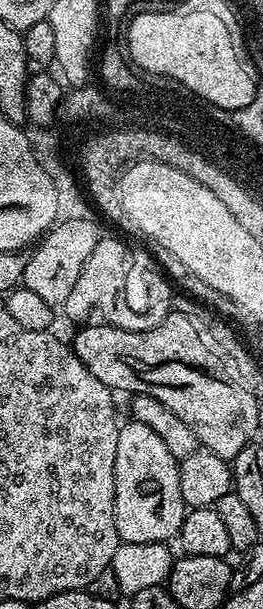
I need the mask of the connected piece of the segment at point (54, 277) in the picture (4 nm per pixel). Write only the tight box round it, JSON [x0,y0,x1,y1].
[23,219,102,306]

